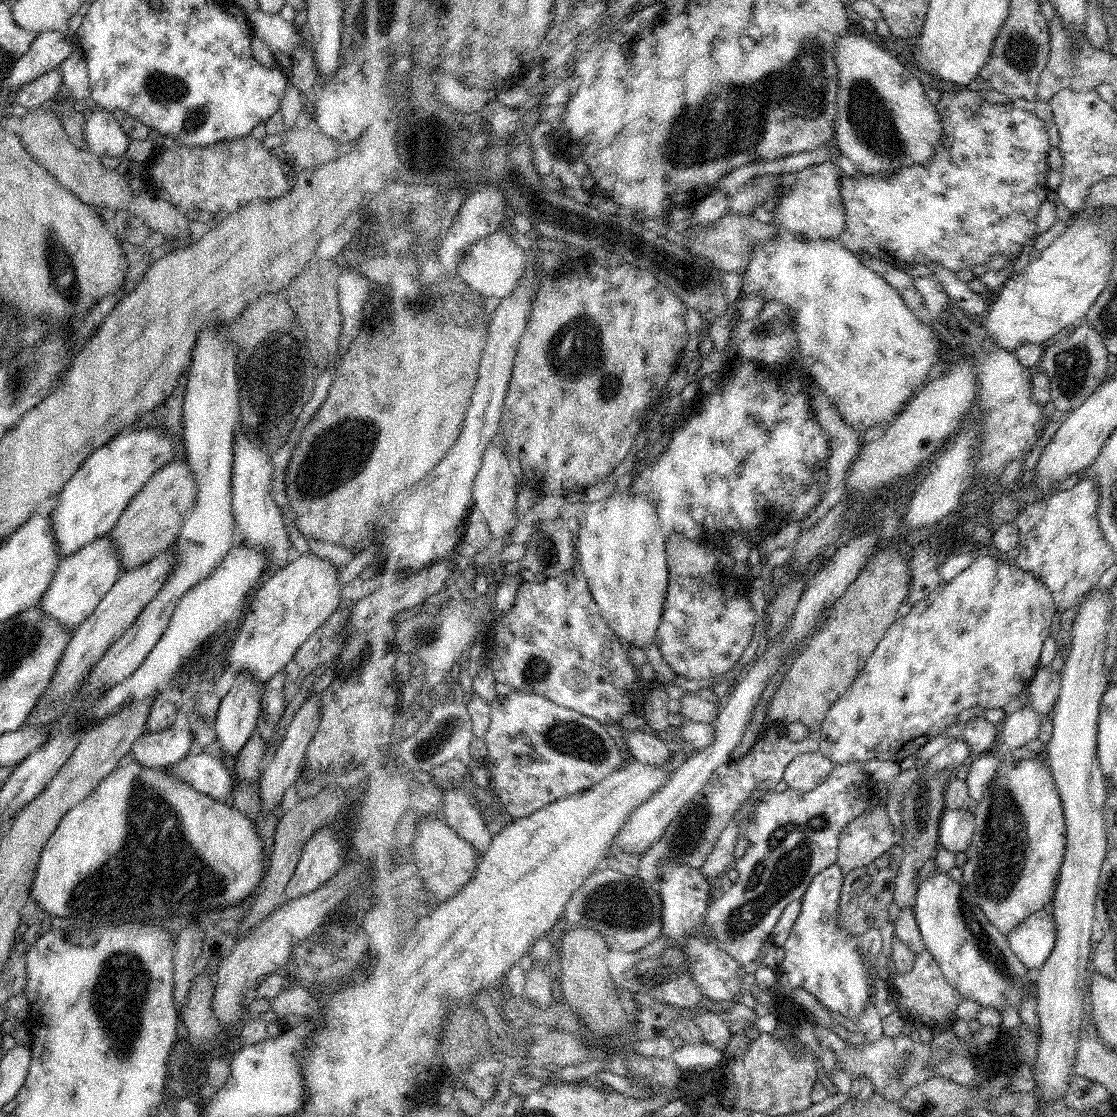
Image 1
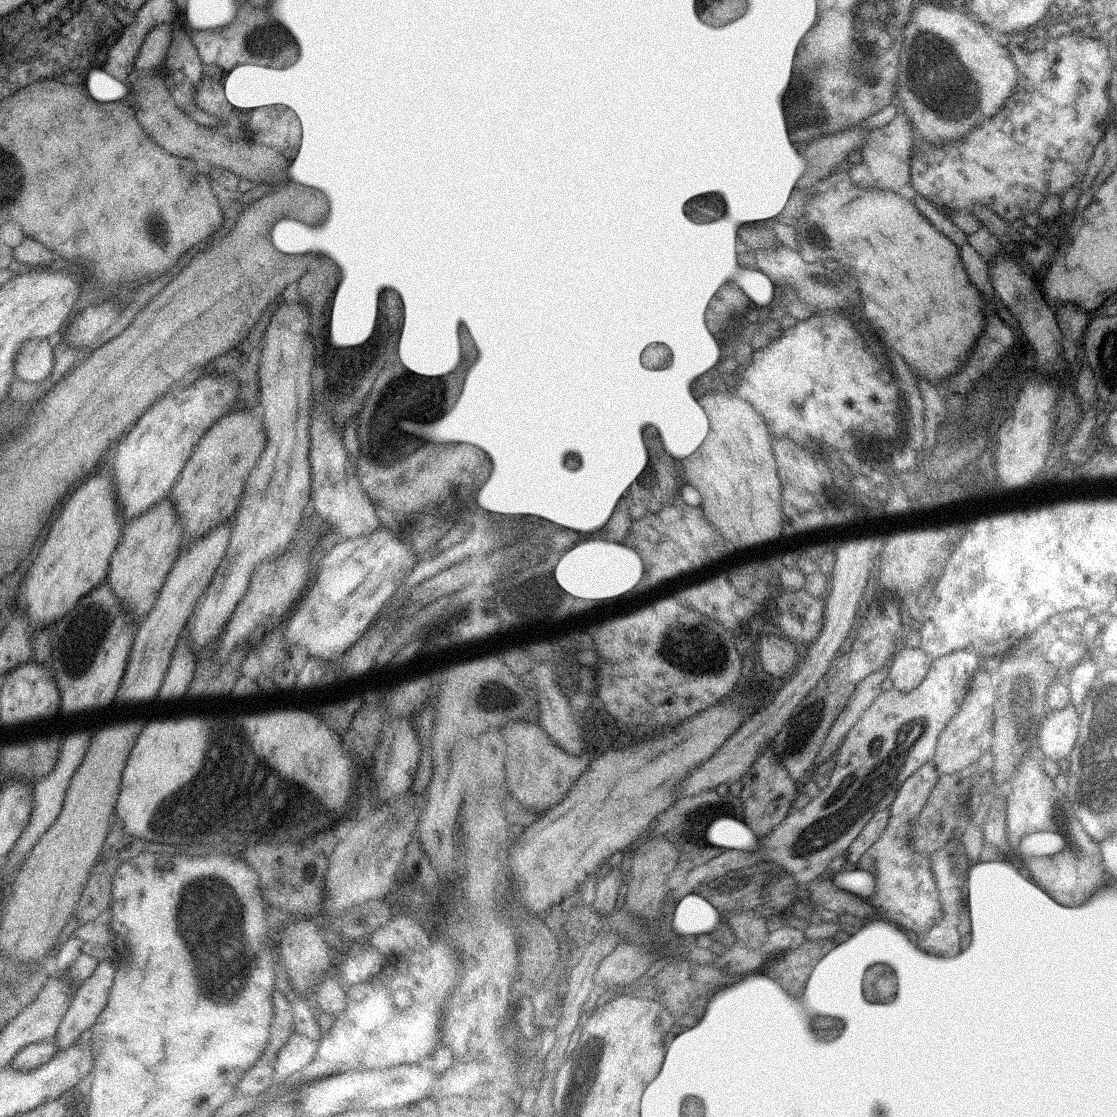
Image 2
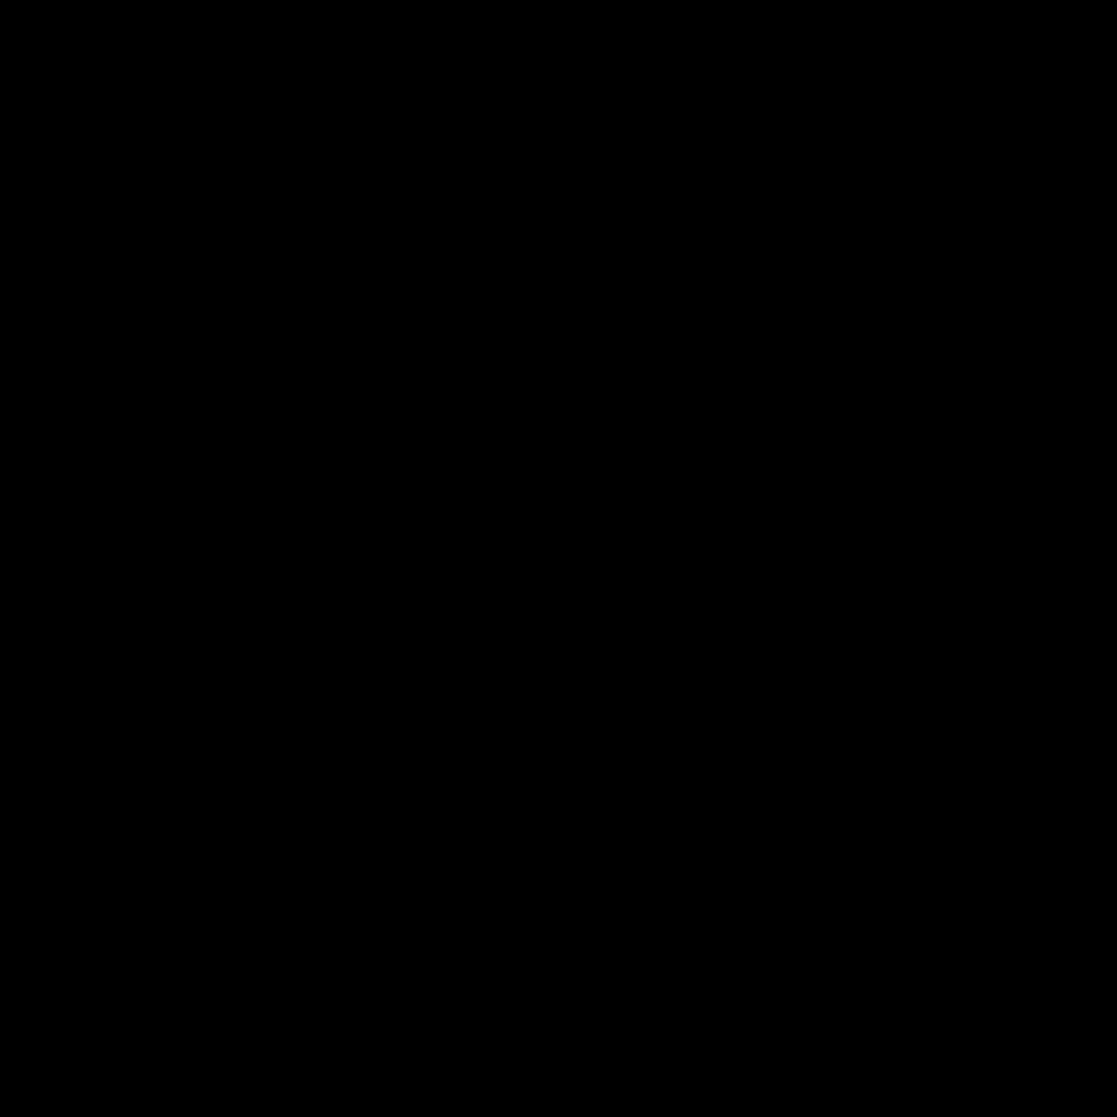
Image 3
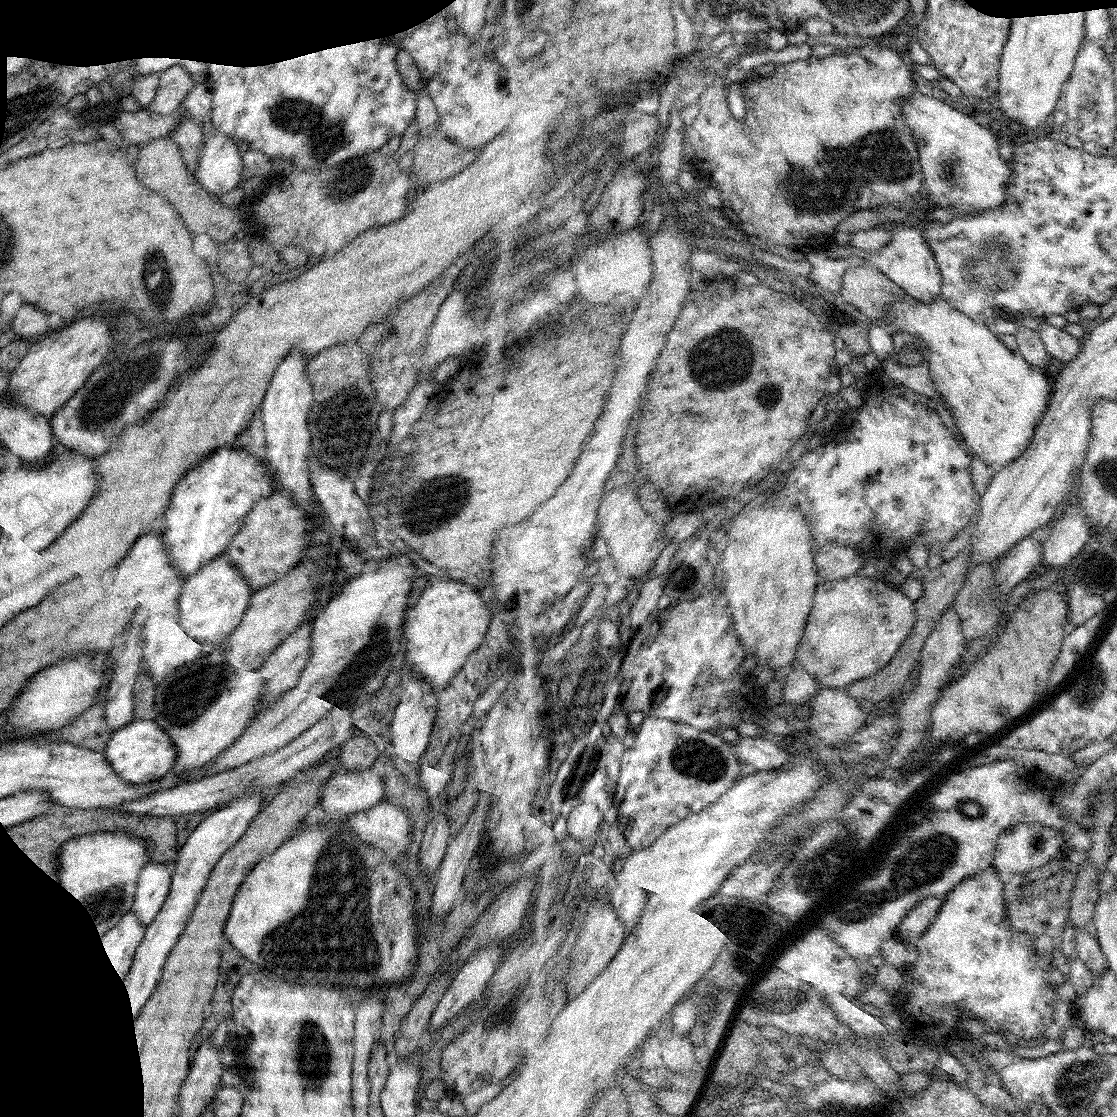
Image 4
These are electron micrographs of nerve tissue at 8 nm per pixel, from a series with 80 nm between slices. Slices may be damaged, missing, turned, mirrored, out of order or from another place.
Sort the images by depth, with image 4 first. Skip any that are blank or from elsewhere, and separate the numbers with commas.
4, 1, 2

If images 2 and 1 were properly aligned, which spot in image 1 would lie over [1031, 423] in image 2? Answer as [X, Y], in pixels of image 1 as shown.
[973, 439]

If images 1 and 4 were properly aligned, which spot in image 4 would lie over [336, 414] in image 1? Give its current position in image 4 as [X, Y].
[413, 471]

